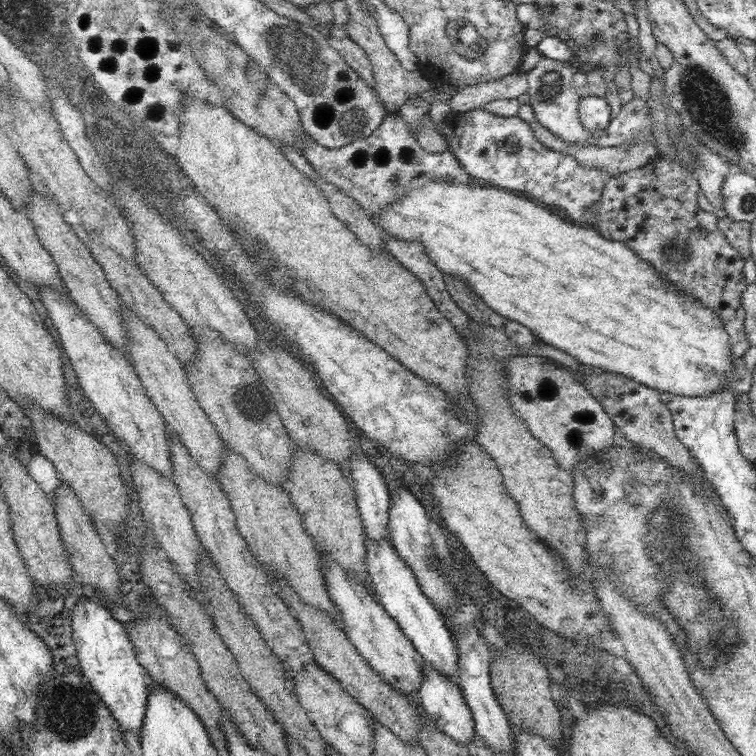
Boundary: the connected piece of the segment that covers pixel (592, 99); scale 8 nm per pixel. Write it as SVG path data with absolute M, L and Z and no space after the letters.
M585 96L579 102L579 119L585 132L592 135L606 134L606 128L611 122L611 106L605 97Z

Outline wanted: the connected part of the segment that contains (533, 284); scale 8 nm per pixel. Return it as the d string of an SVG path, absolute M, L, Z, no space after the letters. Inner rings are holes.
M434 180L428 184L408 186L406 194L400 200L380 208L380 212L374 217L376 217L377 226L388 231L390 235L404 240L420 240L426 245L428 255L443 274L461 276L461 279L466 280L472 286L473 291L484 300L484 303L488 304L488 307L507 320L526 326L541 342L564 350L579 361L582 367L593 366L596 369L616 372L656 389L660 394L670 392L679 396L708 397L718 393L722 388L727 388L732 390L734 397L738 400L741 395L749 393L751 389L753 373L746 368L743 359L737 361L732 359L732 343L716 311L712 311L712 308L692 296L685 296L685 293L674 284L663 280L653 269L652 264L640 259L627 244L608 240L594 228L578 226L576 222L568 223L562 220L562 217L552 213L550 208L538 206L522 196L513 194L511 190L487 186L485 183L478 184L478 182L462 184L454 180Z

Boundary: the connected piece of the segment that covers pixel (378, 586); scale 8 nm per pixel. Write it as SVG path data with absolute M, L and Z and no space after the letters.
M367 538L364 545L367 573L375 588L375 593L379 596L378 601L386 609L386 612L398 621L400 628L412 641L416 650L424 657L425 662L432 664L436 671L450 677L452 683L459 686L457 669L459 656L456 643L452 640L450 629L446 626L442 613L420 589L420 583L416 580L414 571L398 555L398 551L391 544L390 539L371 540Z

